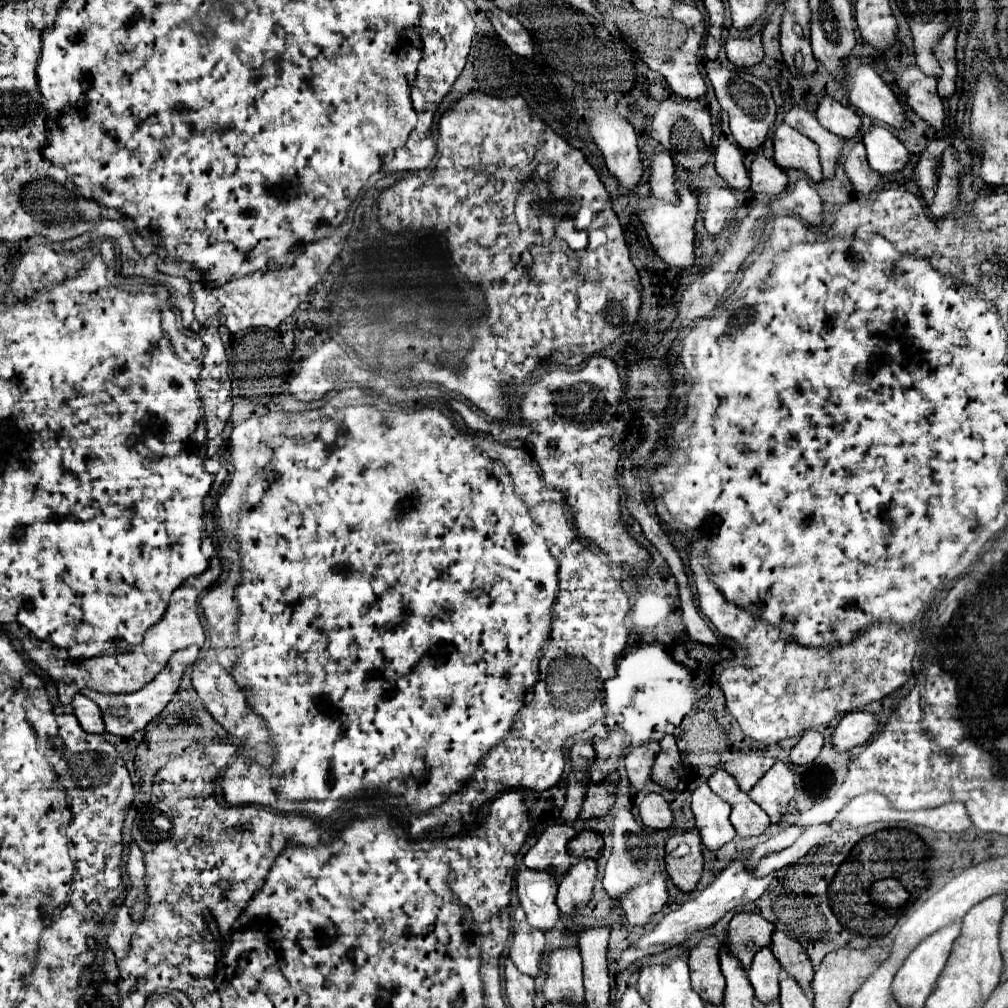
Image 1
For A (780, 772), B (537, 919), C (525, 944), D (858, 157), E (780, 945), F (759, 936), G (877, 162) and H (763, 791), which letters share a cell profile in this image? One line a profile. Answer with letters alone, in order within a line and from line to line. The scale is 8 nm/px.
A H
B
C
D
E
F
G

